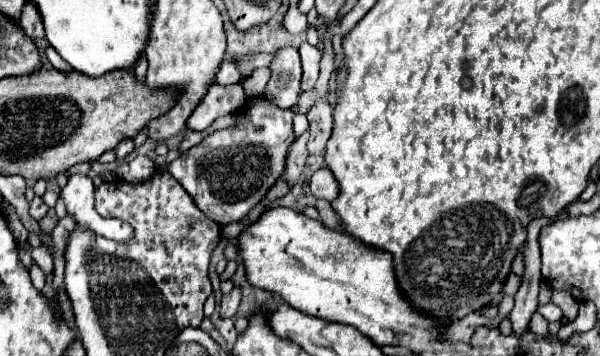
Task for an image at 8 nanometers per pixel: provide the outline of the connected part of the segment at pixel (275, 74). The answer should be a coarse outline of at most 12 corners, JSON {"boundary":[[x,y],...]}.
{"boundary":[[296,47],[270,63],[264,97],[282,109],[298,103],[302,65]]}

